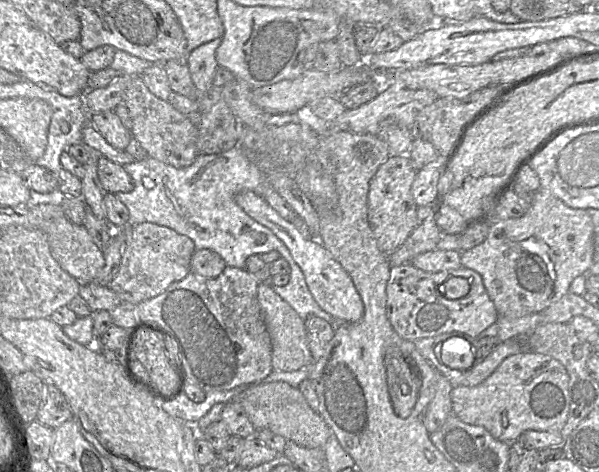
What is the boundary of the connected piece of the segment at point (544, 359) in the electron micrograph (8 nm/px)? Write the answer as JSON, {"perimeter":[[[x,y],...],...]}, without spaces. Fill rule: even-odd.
{"perimeter":[[[522,352],[505,358],[480,384],[454,386],[452,412],[464,423],[485,428],[495,439],[512,443],[529,430],[561,432],[570,406],[569,375],[556,359],[537,352]]]}

